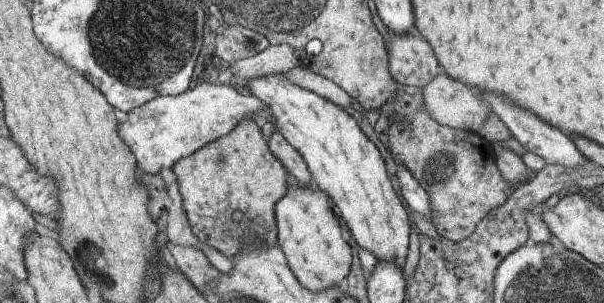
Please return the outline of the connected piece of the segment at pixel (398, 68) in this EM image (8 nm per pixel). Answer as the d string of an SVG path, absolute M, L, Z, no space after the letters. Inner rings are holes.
M418 32L391 38L390 72L400 84L426 88L442 74L434 47Z

